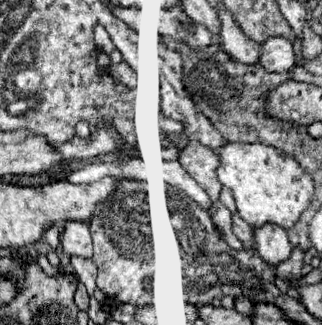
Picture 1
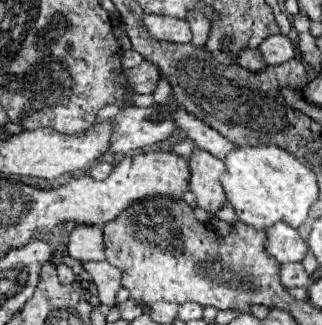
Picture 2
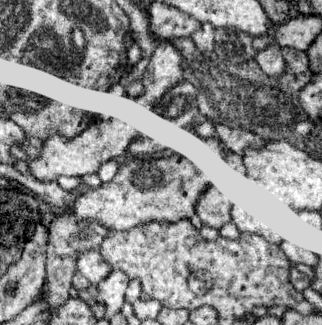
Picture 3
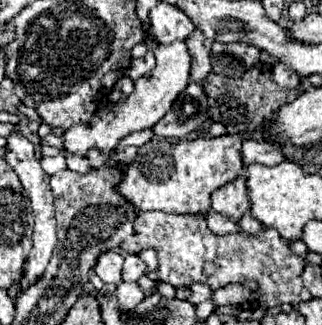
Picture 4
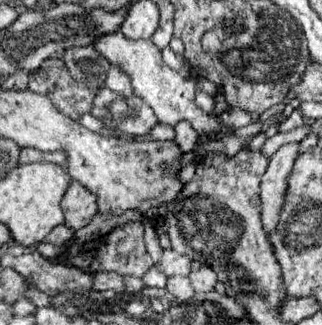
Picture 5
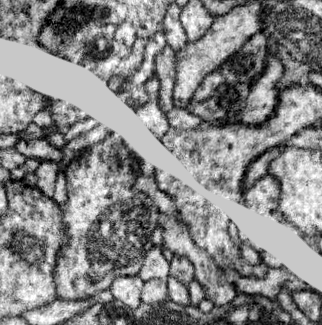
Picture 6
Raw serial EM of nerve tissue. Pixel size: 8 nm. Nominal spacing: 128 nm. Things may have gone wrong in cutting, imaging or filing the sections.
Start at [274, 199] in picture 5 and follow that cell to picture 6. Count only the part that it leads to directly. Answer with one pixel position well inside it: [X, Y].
[46, 173]

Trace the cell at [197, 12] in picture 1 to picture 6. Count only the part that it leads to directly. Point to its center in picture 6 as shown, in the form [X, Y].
[212, 82]

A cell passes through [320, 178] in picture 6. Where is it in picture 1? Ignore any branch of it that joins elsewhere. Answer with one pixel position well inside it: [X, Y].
[268, 188]

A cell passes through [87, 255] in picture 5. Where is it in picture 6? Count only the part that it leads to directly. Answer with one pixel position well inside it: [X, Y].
[181, 269]

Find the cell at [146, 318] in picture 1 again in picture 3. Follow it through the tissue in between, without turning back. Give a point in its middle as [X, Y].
[203, 318]

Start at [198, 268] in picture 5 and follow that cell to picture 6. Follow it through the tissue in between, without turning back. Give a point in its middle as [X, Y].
[127, 288]

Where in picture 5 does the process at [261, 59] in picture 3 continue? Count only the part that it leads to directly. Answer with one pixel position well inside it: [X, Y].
[17, 82]

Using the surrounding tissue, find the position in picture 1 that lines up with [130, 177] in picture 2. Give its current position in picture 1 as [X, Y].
[122, 178]

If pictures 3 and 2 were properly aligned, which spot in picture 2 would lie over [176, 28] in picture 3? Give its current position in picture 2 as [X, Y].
[173, 35]

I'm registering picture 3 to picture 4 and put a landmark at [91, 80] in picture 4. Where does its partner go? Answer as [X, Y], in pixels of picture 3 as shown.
[94, 73]

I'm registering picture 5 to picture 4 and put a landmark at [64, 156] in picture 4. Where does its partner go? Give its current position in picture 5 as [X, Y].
[261, 149]

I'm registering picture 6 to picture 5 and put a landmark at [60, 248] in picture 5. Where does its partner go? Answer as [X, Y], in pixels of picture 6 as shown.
[256, 259]

